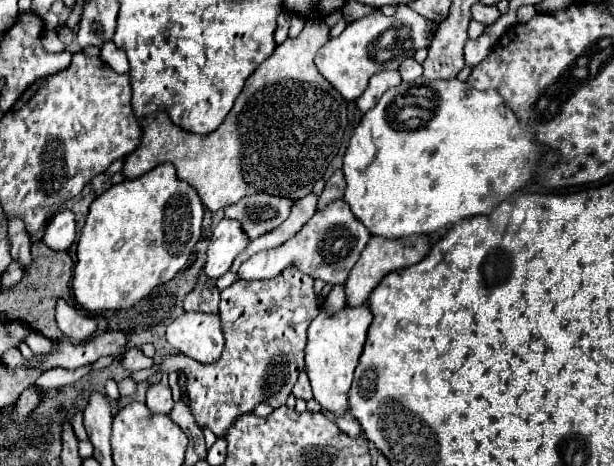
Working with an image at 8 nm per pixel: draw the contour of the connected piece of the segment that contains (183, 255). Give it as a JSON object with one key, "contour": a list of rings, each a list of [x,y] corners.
{"contour":[[[168,162],[156,166],[140,178],[124,180],[112,186],[90,204],[86,224],[78,240],[72,278],[72,292],[76,302],[90,312],[122,310],[140,302],[156,286],[172,280],[176,272],[188,262],[194,244],[202,234],[202,218],[204,206],[200,202],[200,196],[190,184],[176,178],[176,170]]]}

